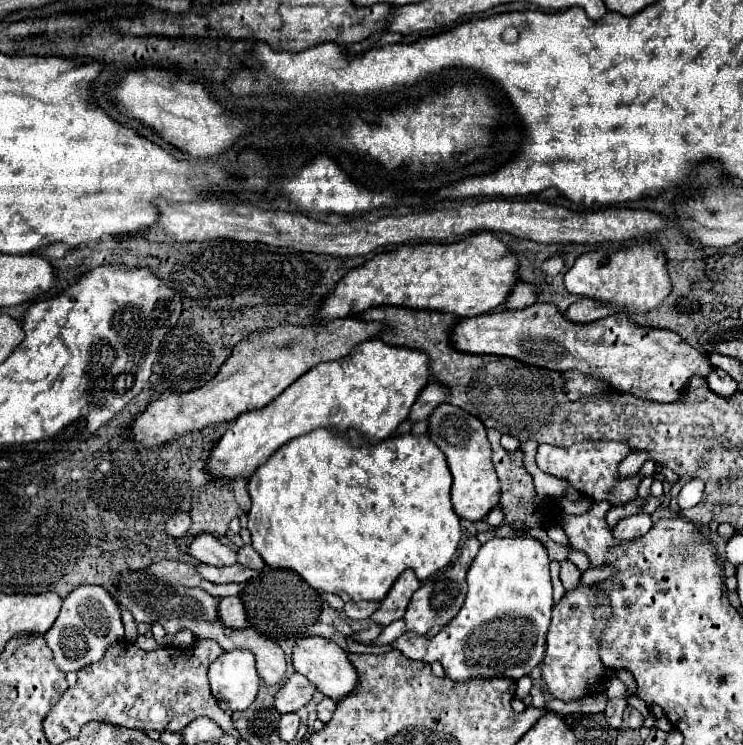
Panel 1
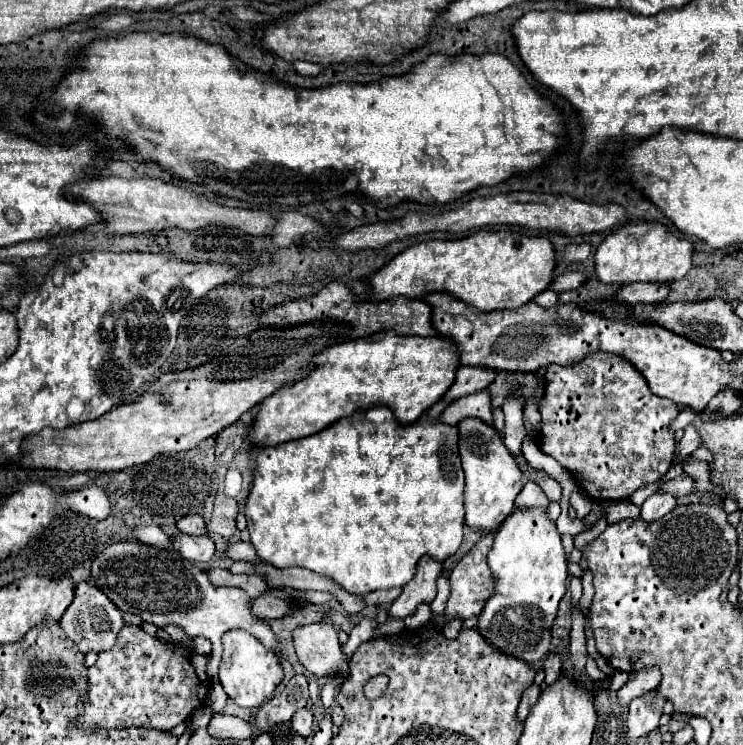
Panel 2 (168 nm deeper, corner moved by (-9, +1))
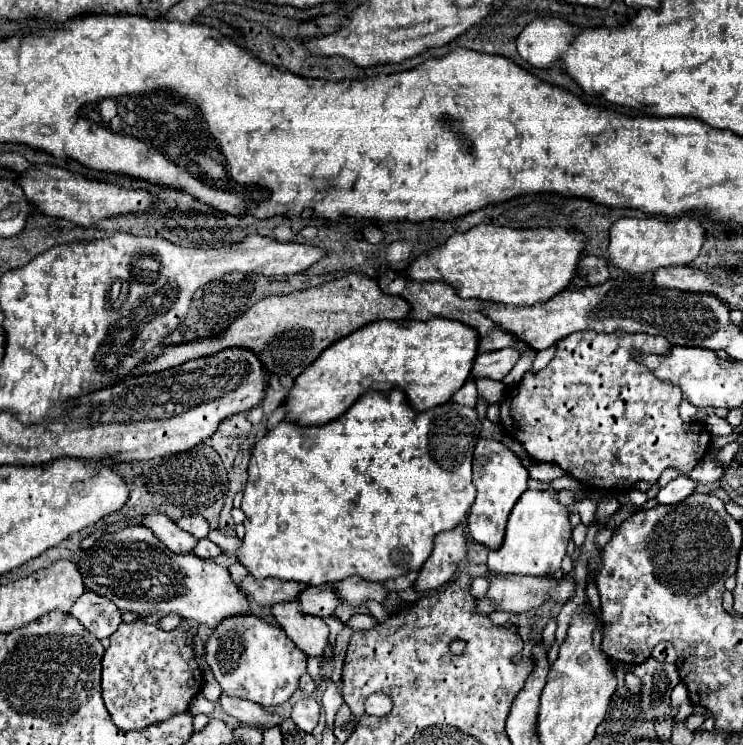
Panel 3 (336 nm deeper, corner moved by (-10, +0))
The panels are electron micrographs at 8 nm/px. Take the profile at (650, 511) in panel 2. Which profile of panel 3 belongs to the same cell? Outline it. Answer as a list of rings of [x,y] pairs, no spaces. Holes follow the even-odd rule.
[[[679,474],[675,480],[671,480],[665,488],[659,490],[657,500],[659,504],[677,504],[685,500],[689,494],[693,494],[697,482],[691,480],[687,474]]]

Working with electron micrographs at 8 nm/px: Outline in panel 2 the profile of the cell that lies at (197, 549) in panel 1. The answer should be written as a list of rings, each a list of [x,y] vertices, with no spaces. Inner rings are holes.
[[[180,533],[178,537],[172,537],[172,545],[176,551],[180,551],[186,559],[192,561],[210,561],[216,547],[214,541],[210,537],[190,537]]]

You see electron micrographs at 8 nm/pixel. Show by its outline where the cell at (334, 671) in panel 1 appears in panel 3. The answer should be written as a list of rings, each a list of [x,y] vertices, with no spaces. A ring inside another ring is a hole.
[[[279,602],[271,606],[271,614],[287,632],[287,636],[307,654],[321,656],[327,646],[329,628],[319,616],[303,614],[295,602]]]

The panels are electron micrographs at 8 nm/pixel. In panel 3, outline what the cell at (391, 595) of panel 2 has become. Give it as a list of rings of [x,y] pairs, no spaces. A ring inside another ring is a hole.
[[[409,572],[409,574],[403,574],[403,576],[397,576],[393,580],[387,580],[385,586],[387,590],[395,590],[395,592],[401,592],[405,588],[409,588],[413,582],[417,580],[417,572]]]

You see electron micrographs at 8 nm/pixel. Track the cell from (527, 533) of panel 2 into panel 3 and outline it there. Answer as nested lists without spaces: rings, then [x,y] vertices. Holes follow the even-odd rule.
[[[525,490],[515,504],[505,532],[505,542],[499,550],[489,552],[489,570],[495,574],[523,576],[553,576],[565,558],[571,540],[569,510],[557,498],[557,490]]]

